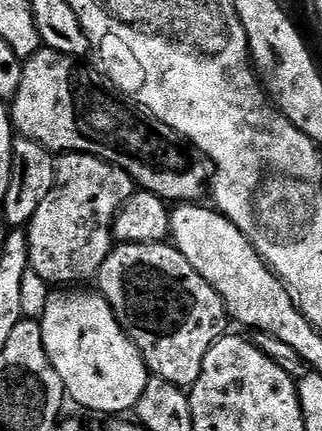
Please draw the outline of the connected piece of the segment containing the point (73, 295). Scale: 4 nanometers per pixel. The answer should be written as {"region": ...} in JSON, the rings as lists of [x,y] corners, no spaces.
{"region":[[[56,290],[44,304],[44,316],[39,317],[42,330],[42,342],[54,370],[58,370],[58,378],[62,378],[67,399],[92,412],[128,412],[135,409],[138,398],[142,398],[142,390],[146,390],[150,373],[144,365],[139,350],[130,342],[130,338],[122,330],[114,310],[106,302],[99,291],[80,292],[84,290]]]}

